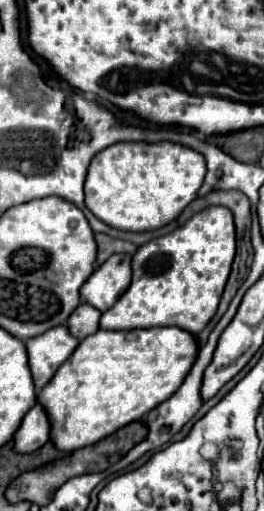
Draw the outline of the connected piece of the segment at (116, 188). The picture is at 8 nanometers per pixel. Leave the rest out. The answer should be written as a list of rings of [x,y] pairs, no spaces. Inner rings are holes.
[[[116,143],[106,147],[106,151],[98,151],[90,161],[84,193],[88,209],[110,227],[124,231],[152,231],[170,221],[174,221],[182,209],[198,195],[198,189],[206,175],[206,161],[198,151],[182,145],[182,143]]]

